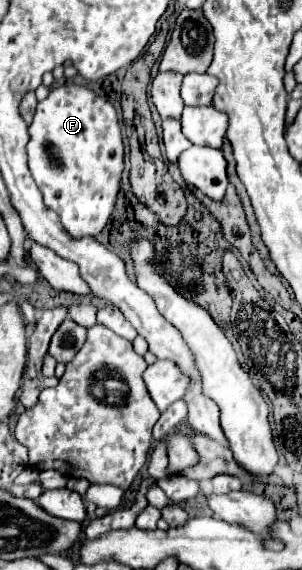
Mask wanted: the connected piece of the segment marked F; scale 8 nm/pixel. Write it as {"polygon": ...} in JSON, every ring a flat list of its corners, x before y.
{"polygon":[[64,84,54,88,46,100,38,102,34,120,30,124,28,168,44,196,44,204,60,216,64,228,72,236,82,238,100,234,114,212,124,170,124,142,116,108,104,96,98,96,86,86]]}

